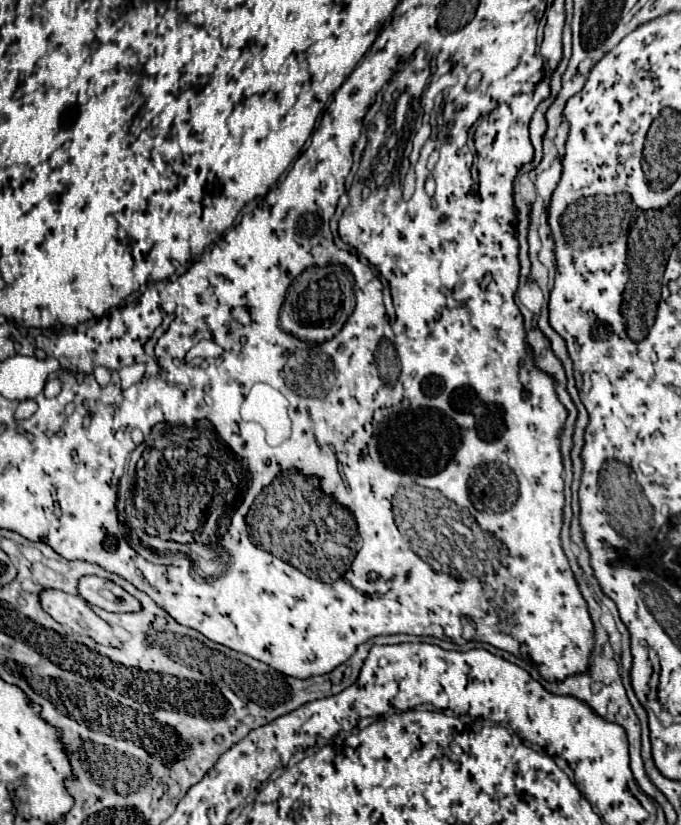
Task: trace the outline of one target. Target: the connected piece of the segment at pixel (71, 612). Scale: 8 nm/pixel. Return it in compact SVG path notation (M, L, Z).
M41 590L41 606L59 624L71 628L73 632L89 636L97 644L121 648L121 642L113 634L113 628L105 620L101 620L81 596L65 594L61 590Z

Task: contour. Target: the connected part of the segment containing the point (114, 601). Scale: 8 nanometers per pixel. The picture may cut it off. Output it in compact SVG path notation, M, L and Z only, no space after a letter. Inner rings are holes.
M85 576L79 582L79 594L93 606L99 606L107 612L141 612L141 602L125 592L121 586L97 578L97 576Z

